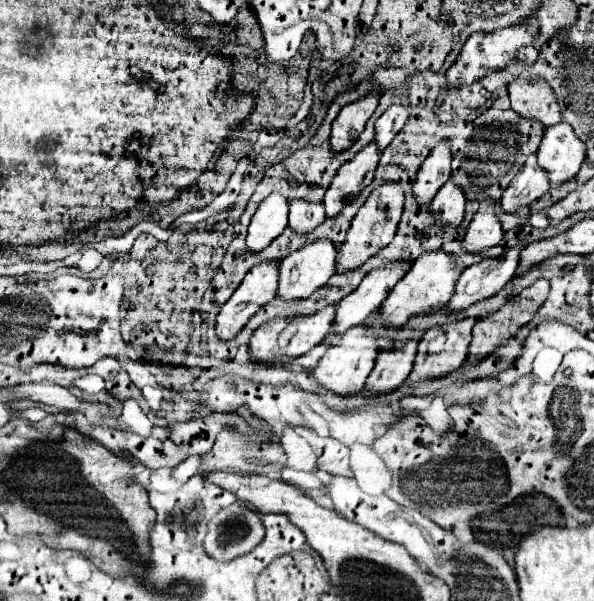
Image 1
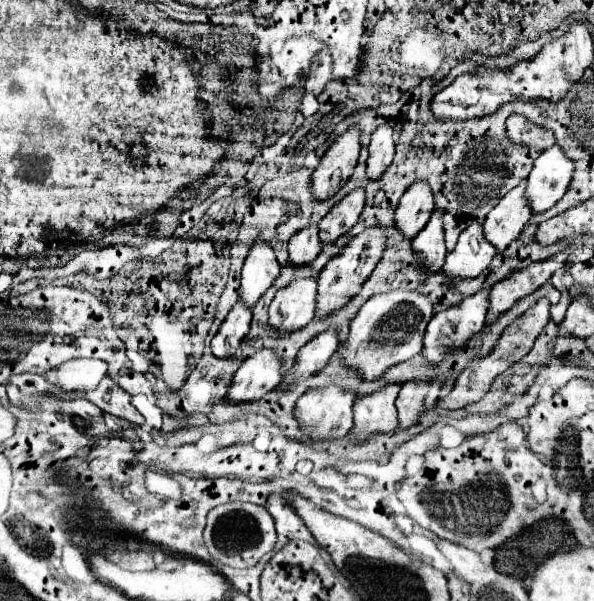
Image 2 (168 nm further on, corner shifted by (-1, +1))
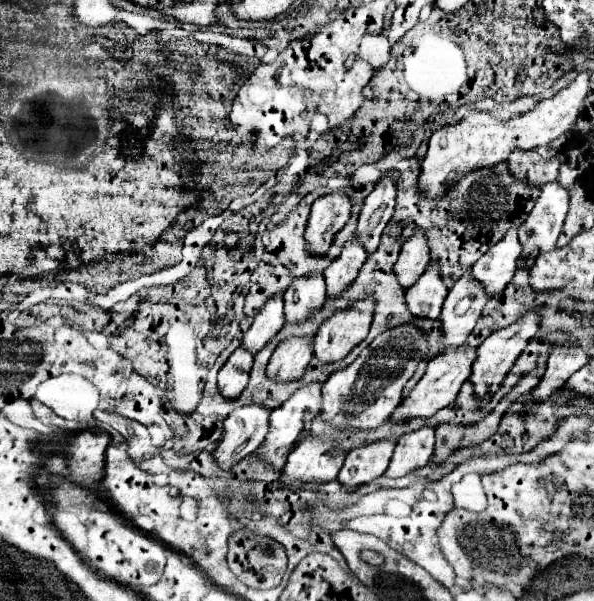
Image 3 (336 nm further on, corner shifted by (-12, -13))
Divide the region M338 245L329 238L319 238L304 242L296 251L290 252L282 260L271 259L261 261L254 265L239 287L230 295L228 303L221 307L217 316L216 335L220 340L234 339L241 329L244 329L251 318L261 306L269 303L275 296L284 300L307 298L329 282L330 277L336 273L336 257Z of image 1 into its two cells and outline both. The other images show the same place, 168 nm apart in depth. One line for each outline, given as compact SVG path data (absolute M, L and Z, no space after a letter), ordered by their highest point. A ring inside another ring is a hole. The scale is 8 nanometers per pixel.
M329 238L304 242L281 260L278 296L284 300L307 298L329 282L336 273L338 245Z
M279 259L261 261L246 273L237 290L230 295L228 303L221 307L220 315L217 316L216 335L220 340L234 339L261 306L265 306L275 296L278 296L280 265L281 260Z

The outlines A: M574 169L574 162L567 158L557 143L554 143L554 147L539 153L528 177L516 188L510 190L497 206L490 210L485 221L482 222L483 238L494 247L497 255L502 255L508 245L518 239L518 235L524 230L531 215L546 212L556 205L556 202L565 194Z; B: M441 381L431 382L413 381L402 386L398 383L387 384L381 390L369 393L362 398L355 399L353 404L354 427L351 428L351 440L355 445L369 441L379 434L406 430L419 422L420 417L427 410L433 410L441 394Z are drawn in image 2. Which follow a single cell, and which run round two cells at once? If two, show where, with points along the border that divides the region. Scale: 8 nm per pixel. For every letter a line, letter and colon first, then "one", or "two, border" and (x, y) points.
A: two, border (526, 178), (523, 195), (531, 214)
B: two, border (401, 386), (394, 400), (398, 427)

